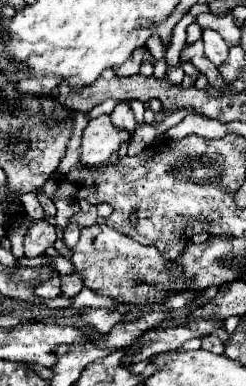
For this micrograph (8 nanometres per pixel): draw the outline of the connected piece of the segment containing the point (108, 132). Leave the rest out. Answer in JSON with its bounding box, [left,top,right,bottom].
[81,114,131,166]

